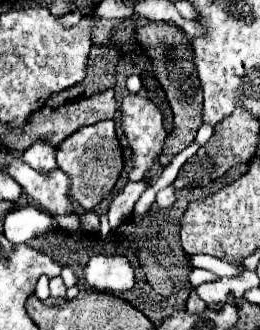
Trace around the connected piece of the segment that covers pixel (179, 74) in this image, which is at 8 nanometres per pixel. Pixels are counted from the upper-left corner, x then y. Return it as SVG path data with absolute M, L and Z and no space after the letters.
M156 22L156 24L148 24L144 28L138 28L138 42L144 46L146 54L150 56L152 66L154 66L154 76L162 84L166 98L170 102L170 108L174 112L174 130L168 134L164 148L162 148L162 156L160 156L160 164L166 166L178 152L182 152L194 140L194 136L202 124L202 116L200 116L202 90L200 90L198 76L196 76L196 68L192 64L190 46L184 40L178 26L174 26L170 22Z

